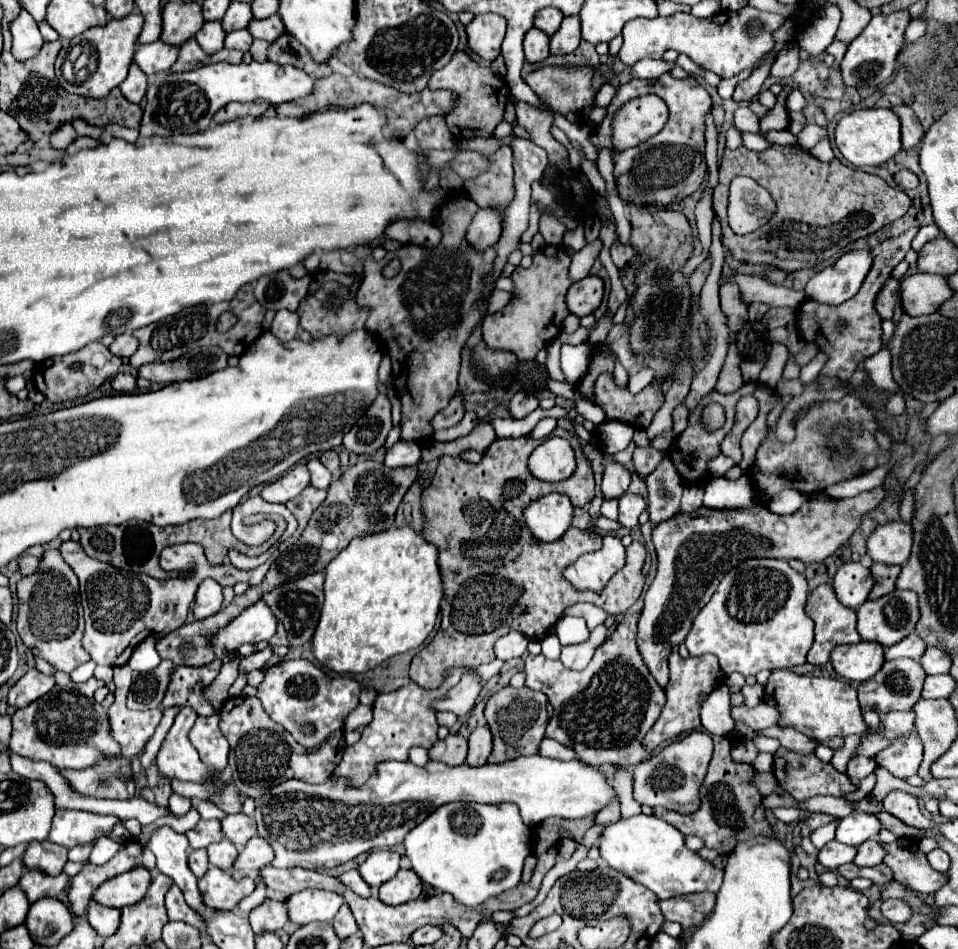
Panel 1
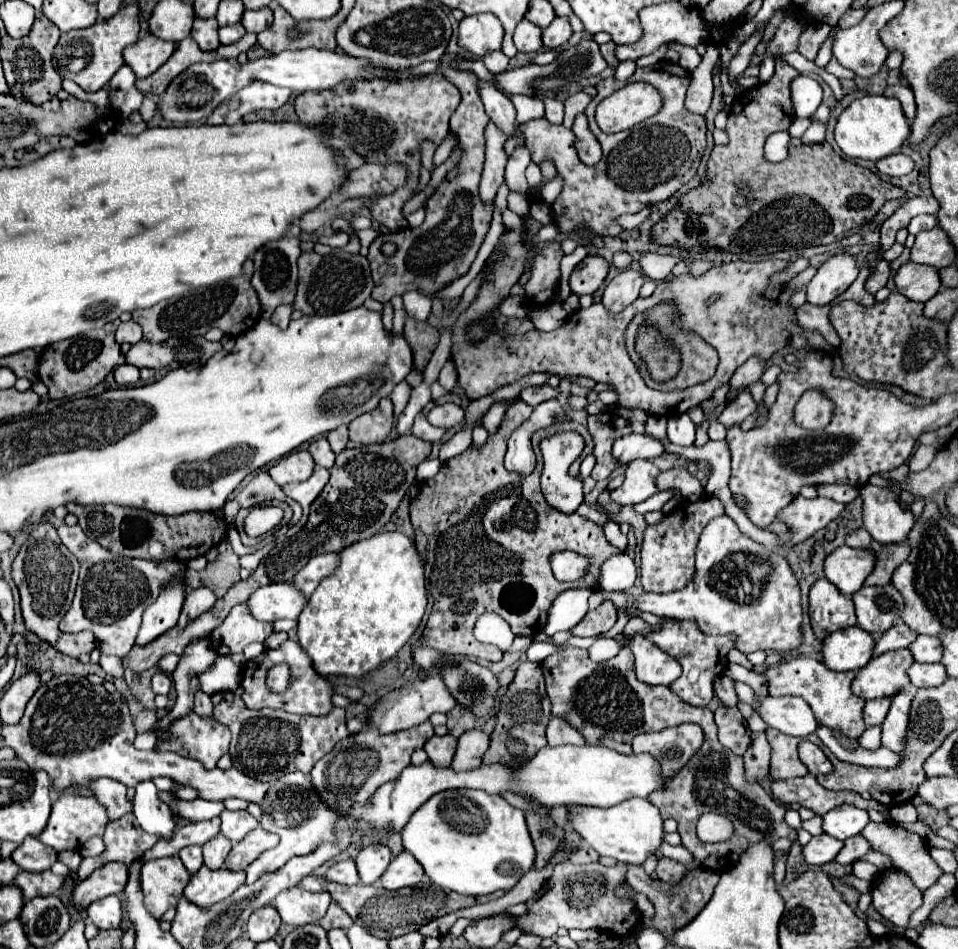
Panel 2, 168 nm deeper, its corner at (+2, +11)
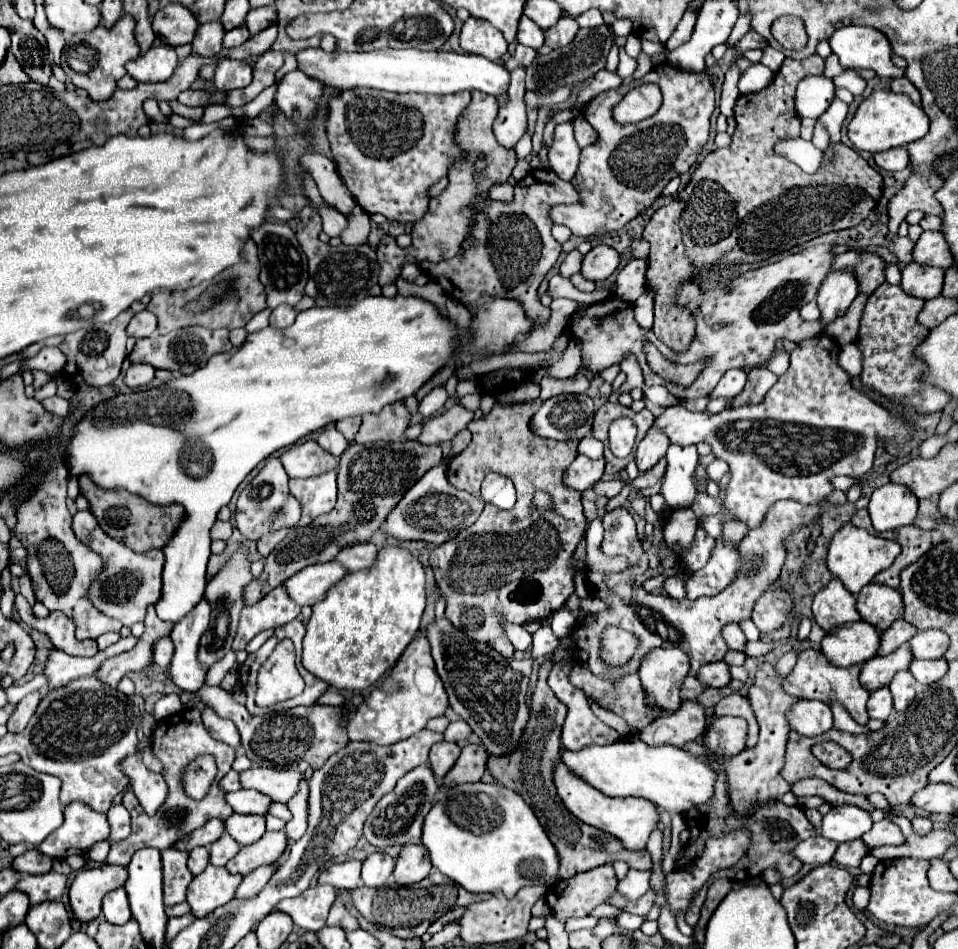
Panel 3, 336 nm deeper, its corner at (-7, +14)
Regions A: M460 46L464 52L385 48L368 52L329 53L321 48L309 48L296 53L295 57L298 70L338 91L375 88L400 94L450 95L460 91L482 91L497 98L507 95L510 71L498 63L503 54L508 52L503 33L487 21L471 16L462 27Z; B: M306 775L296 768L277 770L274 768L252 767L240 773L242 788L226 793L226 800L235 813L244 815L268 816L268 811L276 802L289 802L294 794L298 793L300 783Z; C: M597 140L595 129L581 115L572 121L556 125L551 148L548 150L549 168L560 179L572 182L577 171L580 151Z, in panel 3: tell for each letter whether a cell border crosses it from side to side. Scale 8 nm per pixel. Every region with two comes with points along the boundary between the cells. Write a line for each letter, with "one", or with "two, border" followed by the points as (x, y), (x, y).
A: two, border (463, 52), (481, 54), (497, 62)
B: two, border (242, 788), (255, 788), (276, 801)
C: two, border (572, 121), (573, 137), (577, 145), (582, 149)

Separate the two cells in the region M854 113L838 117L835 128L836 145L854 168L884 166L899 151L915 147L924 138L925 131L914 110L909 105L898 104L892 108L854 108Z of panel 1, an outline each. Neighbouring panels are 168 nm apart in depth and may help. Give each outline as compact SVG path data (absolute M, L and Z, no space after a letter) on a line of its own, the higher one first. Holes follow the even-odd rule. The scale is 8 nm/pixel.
M898 104L891 111L900 118L902 149L909 150L915 147L925 135L915 111L905 104Z
M854 108L854 113L838 117L835 128L836 145L848 163L854 168L884 166L888 159L902 150L901 122L894 111L887 108Z

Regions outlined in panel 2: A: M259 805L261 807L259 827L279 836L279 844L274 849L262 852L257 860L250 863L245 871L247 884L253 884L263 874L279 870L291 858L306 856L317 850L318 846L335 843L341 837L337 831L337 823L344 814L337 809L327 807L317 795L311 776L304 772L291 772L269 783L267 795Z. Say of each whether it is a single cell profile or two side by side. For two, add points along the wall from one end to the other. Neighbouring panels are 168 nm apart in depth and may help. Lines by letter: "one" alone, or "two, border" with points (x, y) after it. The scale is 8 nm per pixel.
A: one

